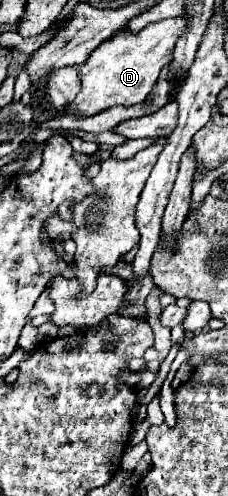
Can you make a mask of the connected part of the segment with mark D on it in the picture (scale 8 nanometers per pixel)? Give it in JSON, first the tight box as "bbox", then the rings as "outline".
{"bbox":[66,16,186,118],"outline":[[[178,16],[178,18],[168,18],[168,20],[148,24],[138,34],[132,34],[128,28],[120,30],[108,42],[102,42],[88,56],[88,60],[80,64],[78,68],[80,92],[68,104],[66,112],[80,118],[88,118],[112,106],[142,104],[150,94],[152,86],[156,84],[160,70],[168,62],[172,62],[174,44],[184,34],[184,30],[186,30],[186,18]]]}

